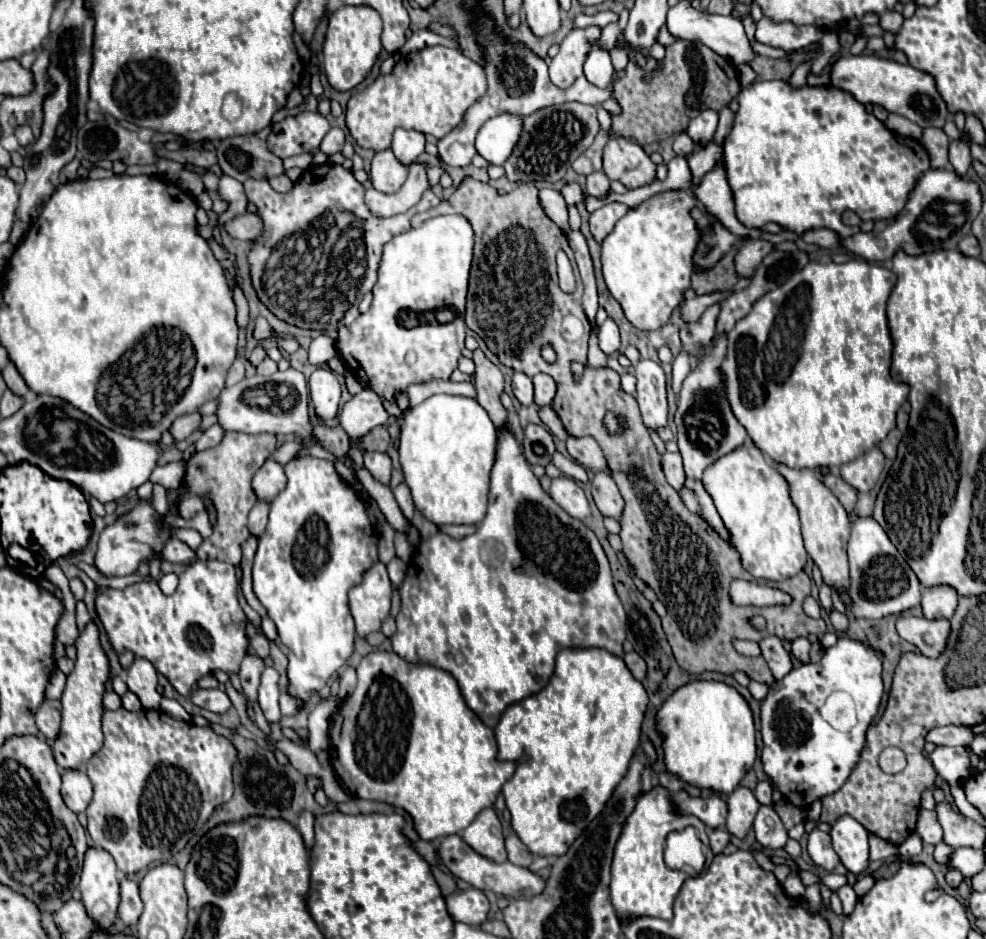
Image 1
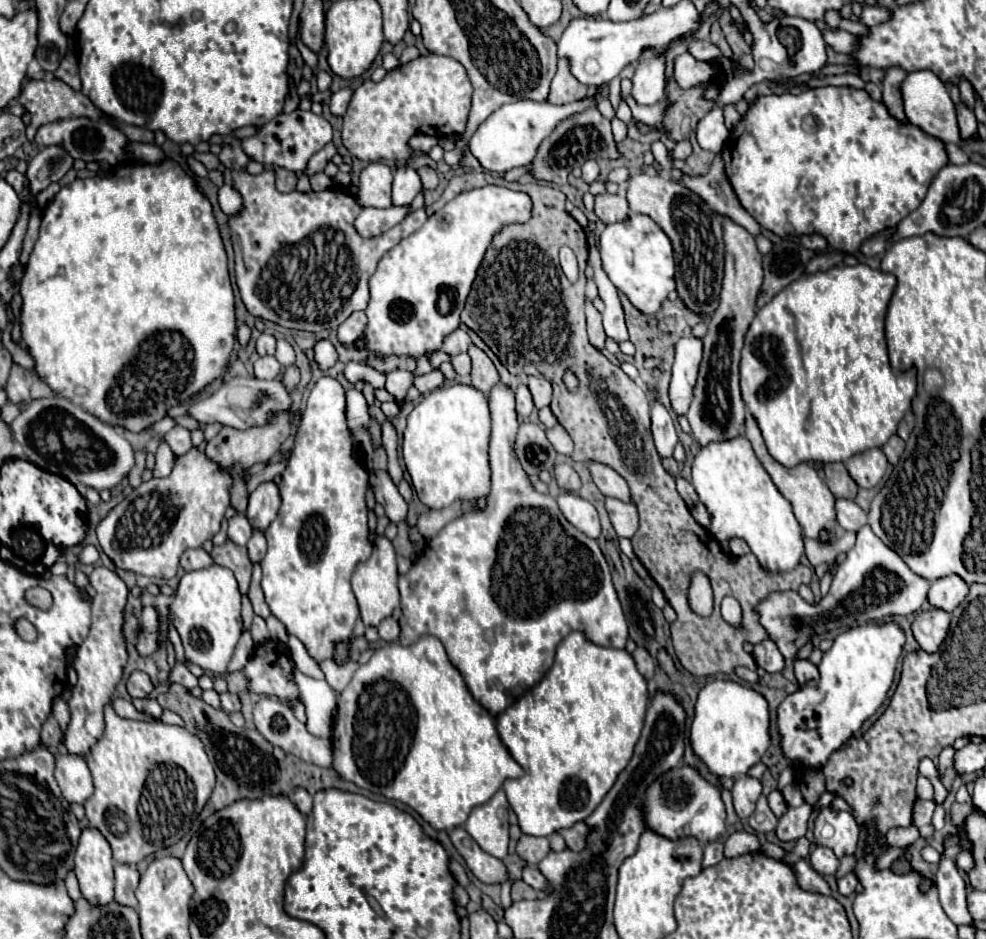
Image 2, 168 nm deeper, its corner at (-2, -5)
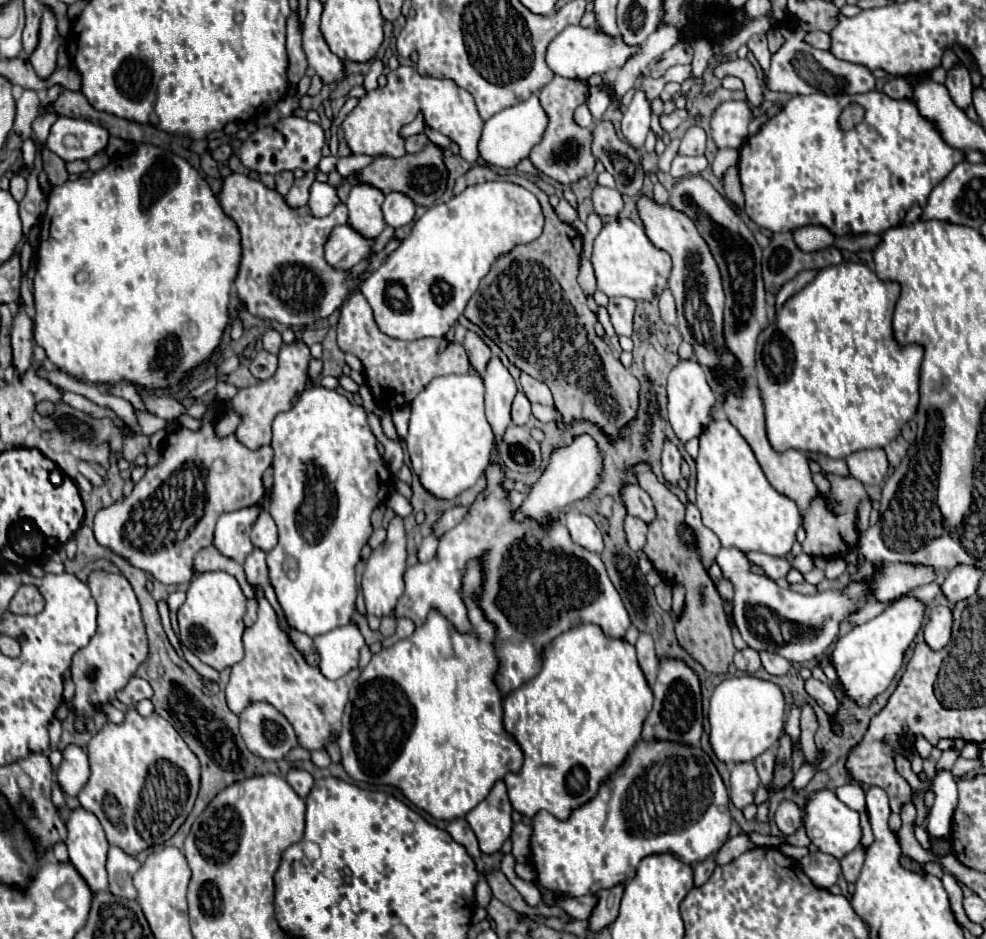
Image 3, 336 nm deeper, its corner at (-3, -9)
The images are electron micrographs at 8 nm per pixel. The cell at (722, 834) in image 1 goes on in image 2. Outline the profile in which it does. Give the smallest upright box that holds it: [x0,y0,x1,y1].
[703,841,723,867]

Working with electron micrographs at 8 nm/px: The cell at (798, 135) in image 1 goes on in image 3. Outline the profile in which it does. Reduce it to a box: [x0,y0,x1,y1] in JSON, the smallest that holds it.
[738,91,964,237]

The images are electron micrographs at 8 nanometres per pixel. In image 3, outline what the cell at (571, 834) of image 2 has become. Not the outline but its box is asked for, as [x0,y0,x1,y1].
[532,741,732,903]

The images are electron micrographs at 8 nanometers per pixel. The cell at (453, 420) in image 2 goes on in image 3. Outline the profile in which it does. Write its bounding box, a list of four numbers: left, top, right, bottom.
[406,375,494,499]

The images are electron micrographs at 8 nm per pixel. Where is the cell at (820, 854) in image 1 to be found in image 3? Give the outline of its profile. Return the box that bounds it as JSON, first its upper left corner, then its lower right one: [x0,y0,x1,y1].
[800,851,840,889]

